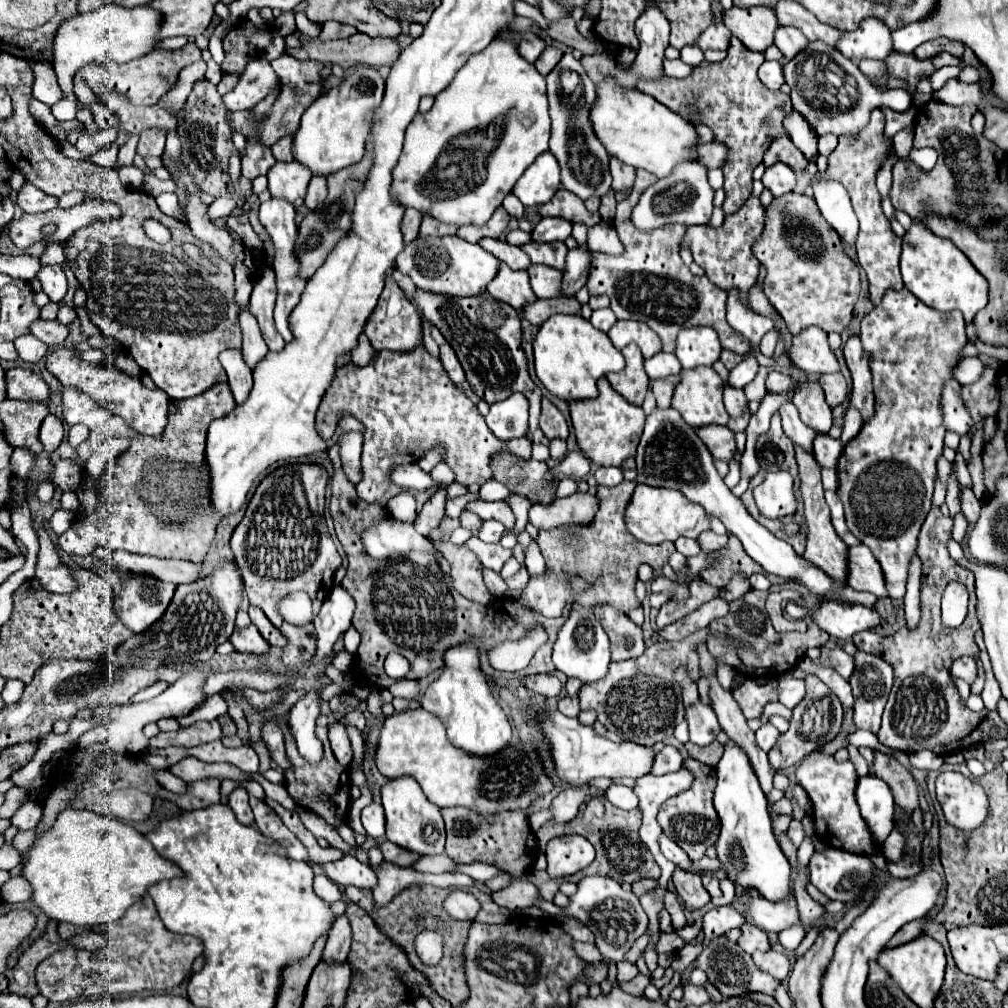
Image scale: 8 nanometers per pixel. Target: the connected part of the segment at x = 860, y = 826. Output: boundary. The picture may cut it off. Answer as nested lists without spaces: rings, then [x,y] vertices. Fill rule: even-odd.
[[[821,750],[811,752],[795,772],[797,784],[807,792],[811,804],[813,804],[813,824],[817,838],[833,848],[849,850],[853,854],[869,856],[879,850],[879,844],[873,840],[871,830],[867,828],[867,822],[859,814],[859,806],[855,800],[855,788],[857,788],[857,772],[851,760],[837,762],[835,756],[827,756]]]

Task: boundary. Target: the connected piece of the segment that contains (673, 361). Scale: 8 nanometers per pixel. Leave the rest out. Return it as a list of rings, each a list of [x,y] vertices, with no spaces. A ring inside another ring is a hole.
[[[657,352],[653,358],[645,360],[645,372],[651,380],[655,378],[667,378],[671,374],[679,374],[681,372],[681,364],[677,360],[675,354],[667,354],[667,352]]]

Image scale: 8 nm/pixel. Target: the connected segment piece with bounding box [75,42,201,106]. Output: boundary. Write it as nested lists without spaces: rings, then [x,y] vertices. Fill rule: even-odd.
[[[189,42],[187,46],[183,46],[181,50],[159,50],[159,52],[153,52],[153,54],[147,54],[143,58],[137,58],[137,60],[131,60],[127,64],[105,64],[105,66],[85,66],[81,68],[75,74],[75,78],[83,80],[97,98],[101,98],[103,94],[107,92],[119,92],[121,96],[125,96],[131,104],[137,104],[137,106],[153,106],[157,104],[157,100],[169,92],[169,88],[173,88],[173,84],[177,82],[177,76],[179,72],[201,60],[201,50]]]

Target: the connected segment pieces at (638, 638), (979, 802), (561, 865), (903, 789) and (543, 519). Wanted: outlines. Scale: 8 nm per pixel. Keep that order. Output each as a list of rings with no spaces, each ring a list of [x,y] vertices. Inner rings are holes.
[[[595,606],[593,612],[611,640],[611,660],[629,660],[645,652],[643,632],[627,618],[627,614],[617,612],[611,606]]]
[[[941,772],[935,786],[939,794],[937,800],[941,808],[945,808],[947,824],[965,832],[983,826],[989,816],[989,798],[977,782],[961,772]]]
[[[559,836],[549,840],[547,850],[547,872],[551,878],[567,878],[583,870],[593,858],[595,848],[587,838],[581,836]]]
[[[875,752],[875,762],[873,762],[873,772],[879,776],[883,782],[889,784],[895,796],[895,804],[901,806],[907,812],[913,812],[919,802],[917,802],[917,784],[911,776],[911,772],[901,766],[897,760],[889,758],[883,752]]]
[[[575,492],[567,498],[555,498],[549,506],[533,504],[529,522],[537,530],[553,530],[563,524],[589,524],[597,512],[597,498]]]

